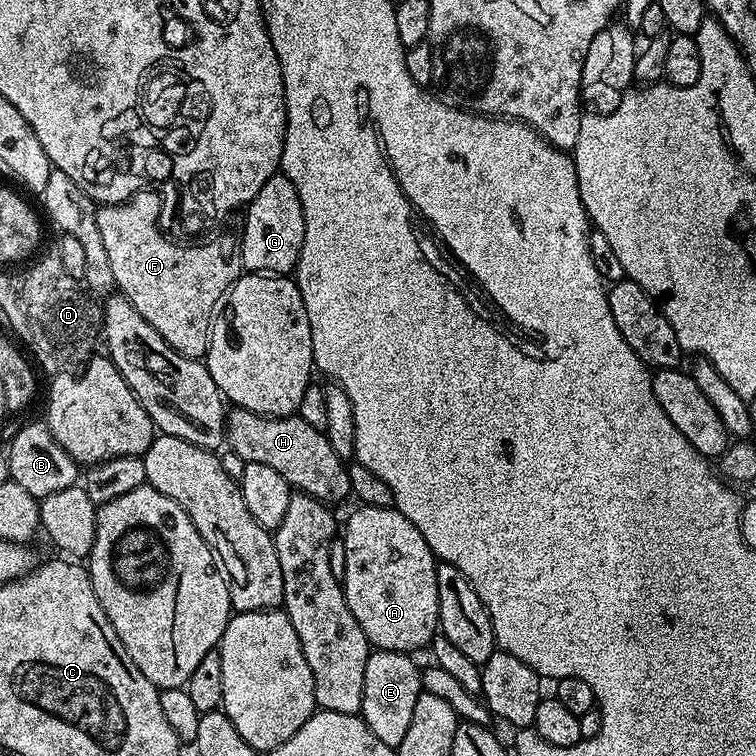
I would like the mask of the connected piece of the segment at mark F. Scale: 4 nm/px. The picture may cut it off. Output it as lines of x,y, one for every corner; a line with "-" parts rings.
152,190
133,192
122,204
97,207
96,221
119,295
125,296
178,354
191,360
207,357
214,313
244,268
239,239
177,242
169,238
161,227
162,201

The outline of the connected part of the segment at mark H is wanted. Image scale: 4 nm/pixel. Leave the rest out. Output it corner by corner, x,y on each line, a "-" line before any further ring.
233,407
226,416
226,444
245,464
262,462
262,466
271,466
296,492
305,492
329,506
352,496
348,464
334,454
334,446
330,446
327,436
298,414
259,416
245,408

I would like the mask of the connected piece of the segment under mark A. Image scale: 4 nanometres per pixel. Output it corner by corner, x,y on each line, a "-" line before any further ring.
360,506
357,509
357,512
349,514
348,525
345,528
343,525
342,528
344,553
346,554
346,566
344,567
342,583
346,606
350,606
350,614
354,614
354,618
358,618
358,626
362,626
362,634
366,634
368,643
373,649
416,654
419,648
427,649
431,645
432,640
438,634
440,626
440,615
438,614
438,578
436,577
438,561
436,555
430,550
430,546
426,546
426,538
422,538
418,526
414,526
414,522
410,522
410,518
406,518
395,506
390,508
365,508

